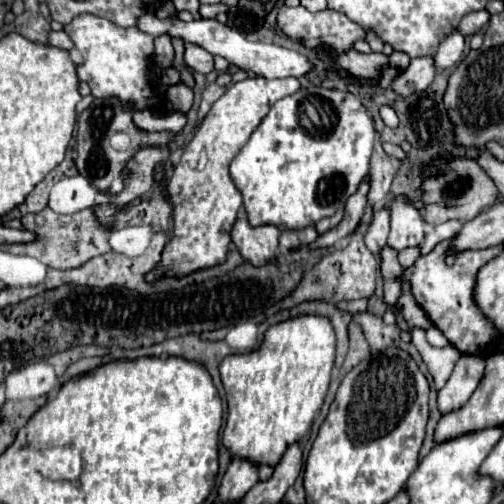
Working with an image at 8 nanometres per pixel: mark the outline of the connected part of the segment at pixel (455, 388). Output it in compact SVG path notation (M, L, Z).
M463 354L447 384L437 394L437 408L441 414L459 410L475 392L485 372L485 356Z

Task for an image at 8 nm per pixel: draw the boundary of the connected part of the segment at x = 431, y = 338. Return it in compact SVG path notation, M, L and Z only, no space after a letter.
M431 326L431 328L427 330L427 342L429 342L431 346L435 346L435 348L443 348L443 346L449 344L447 338L441 334L441 330L435 328L435 326Z

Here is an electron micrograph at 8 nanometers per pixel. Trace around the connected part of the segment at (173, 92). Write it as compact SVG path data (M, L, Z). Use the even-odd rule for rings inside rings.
M183 82L170 86L166 96L174 109L179 112L189 112L189 108L193 104L193 90L189 86L185 86Z

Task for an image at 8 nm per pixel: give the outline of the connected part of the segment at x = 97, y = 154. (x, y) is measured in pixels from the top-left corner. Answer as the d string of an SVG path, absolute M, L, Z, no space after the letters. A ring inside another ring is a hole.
M95 98L91 102L91 106L79 114L79 128L77 128L77 170L81 176L85 176L97 190L107 192L109 186L113 184L113 180L117 180L123 172L123 168L127 166L127 162L135 156L135 152L139 152L141 148L149 148L149 146L163 146L167 144L167 134L165 132L143 132L139 130L133 120L131 120L133 112L123 110L123 106L119 104L119 100L111 100L111 98ZM115 132L125 132L131 138L131 148L125 152L119 152L111 146L111 136Z

